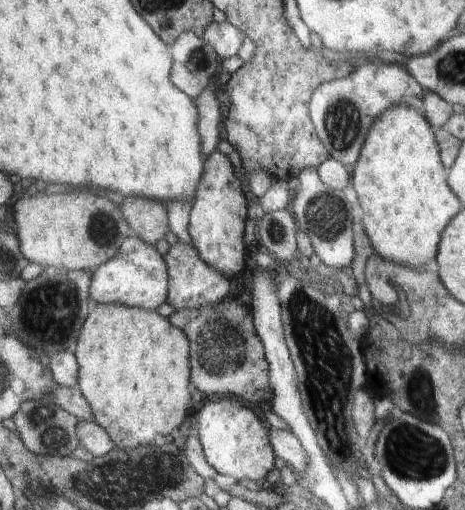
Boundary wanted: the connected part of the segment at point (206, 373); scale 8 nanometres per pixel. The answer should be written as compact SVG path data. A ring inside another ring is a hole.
M223 300L219 302L216 307L198 307L195 309L182 309L181 311L174 311L173 314L167 318L169 322L172 322L176 328L184 330L185 334L190 339L191 354L194 354L194 386L204 392L204 394L235 394L238 398L246 400L246 402L252 402L252 404L260 405L260 402L270 402L273 397L273 388L269 385L269 361L265 357L265 347L261 342L261 339L257 335L256 324L253 322L252 308L248 308L245 304L240 304L238 300Z

